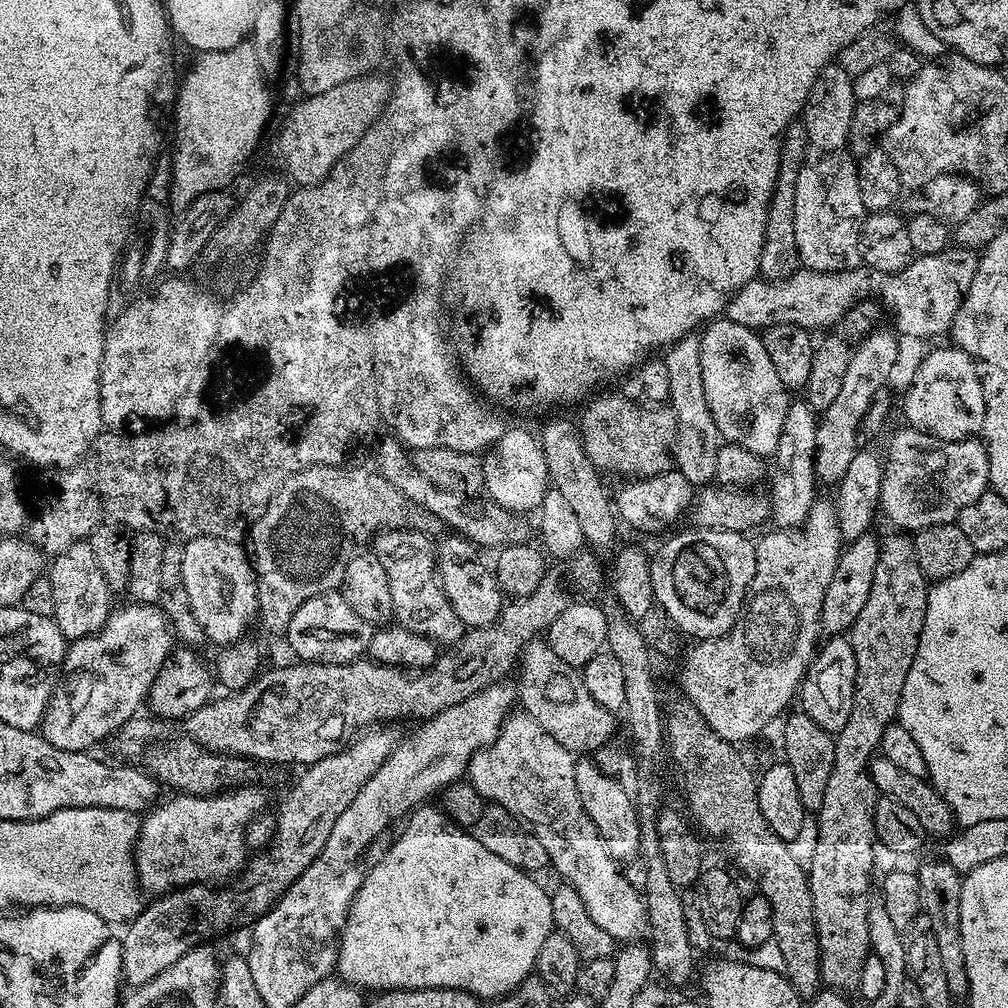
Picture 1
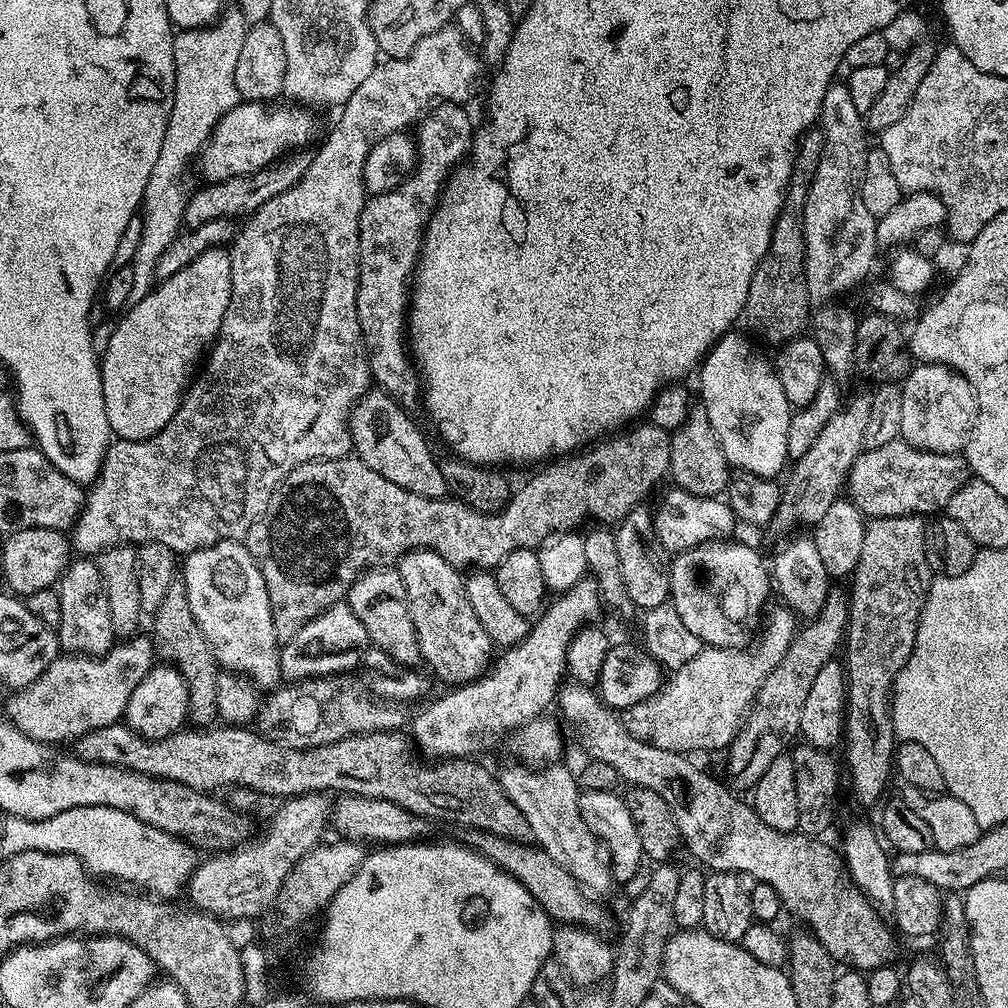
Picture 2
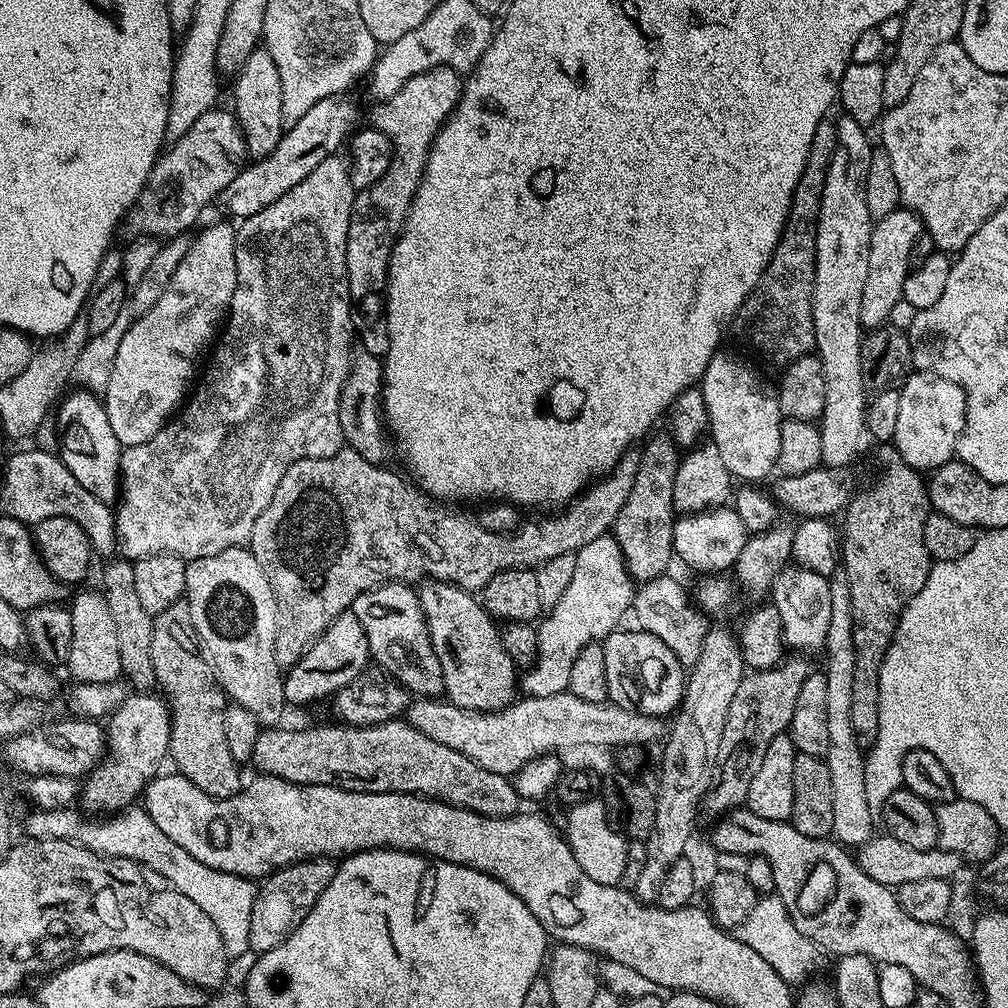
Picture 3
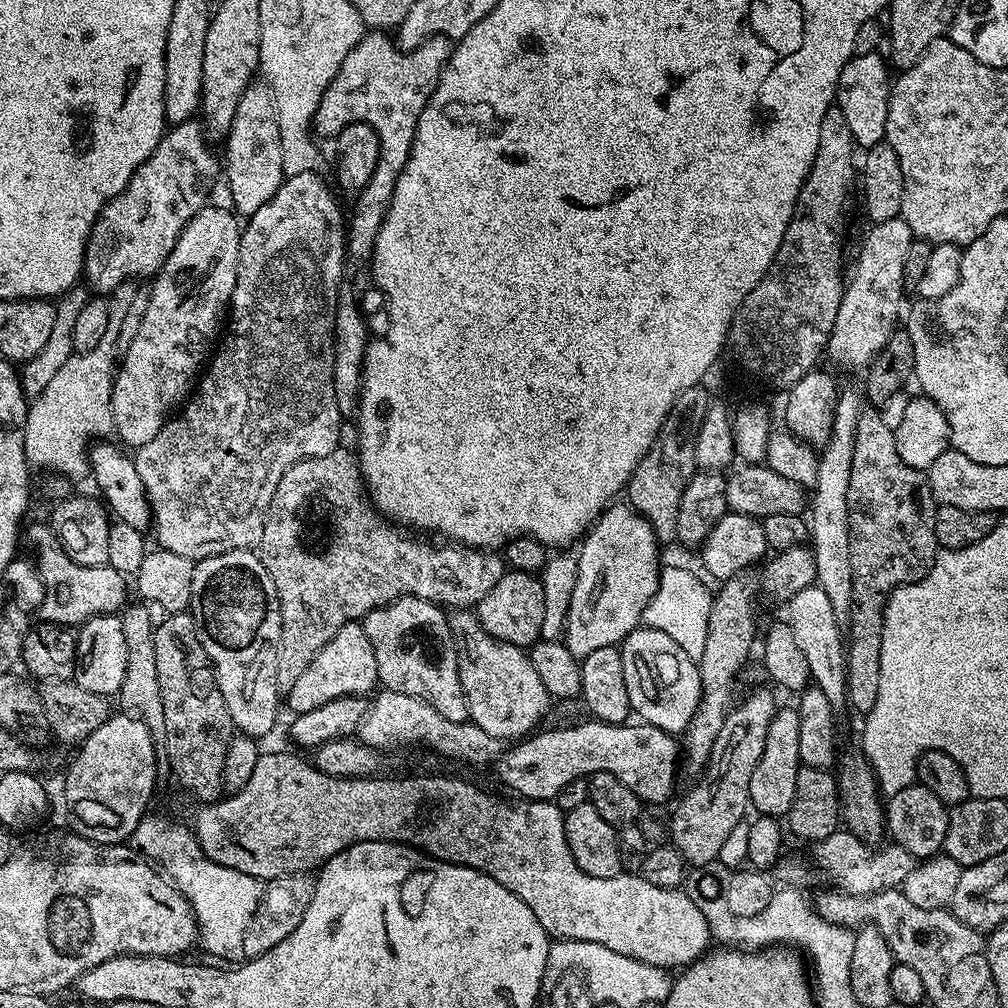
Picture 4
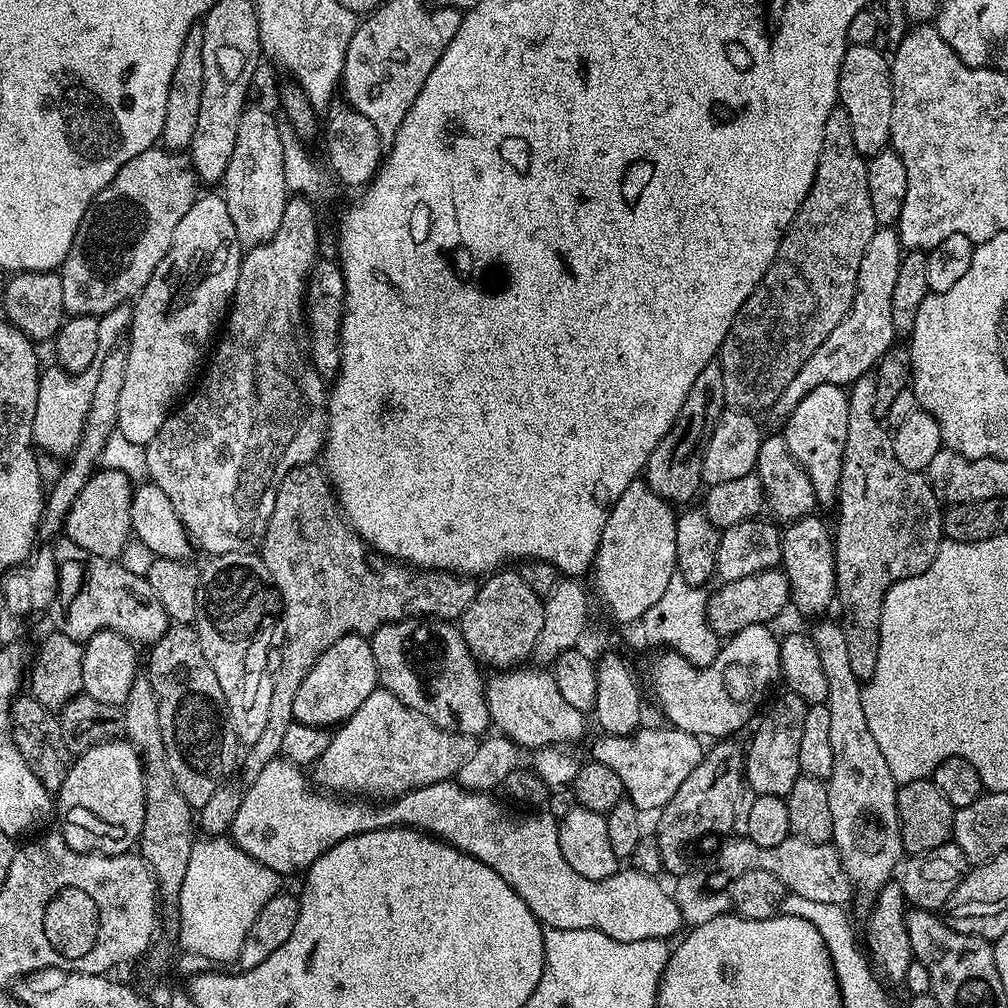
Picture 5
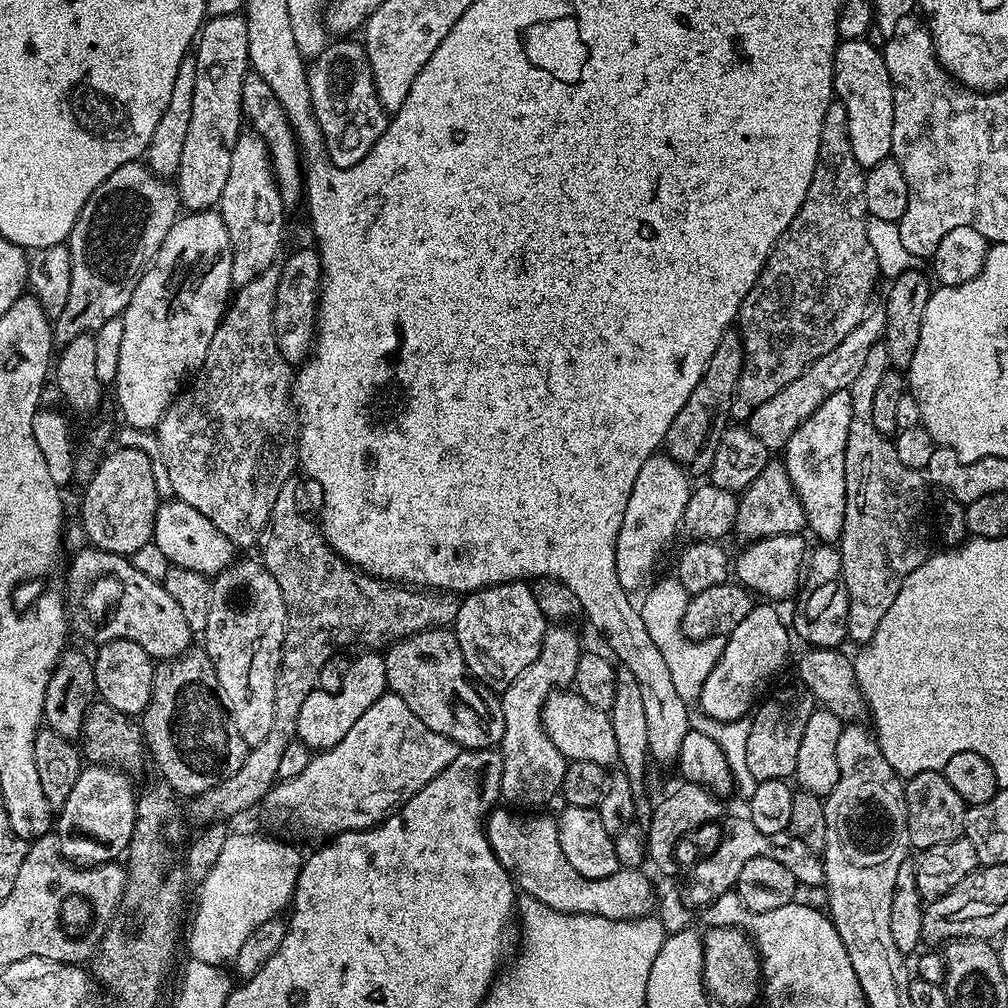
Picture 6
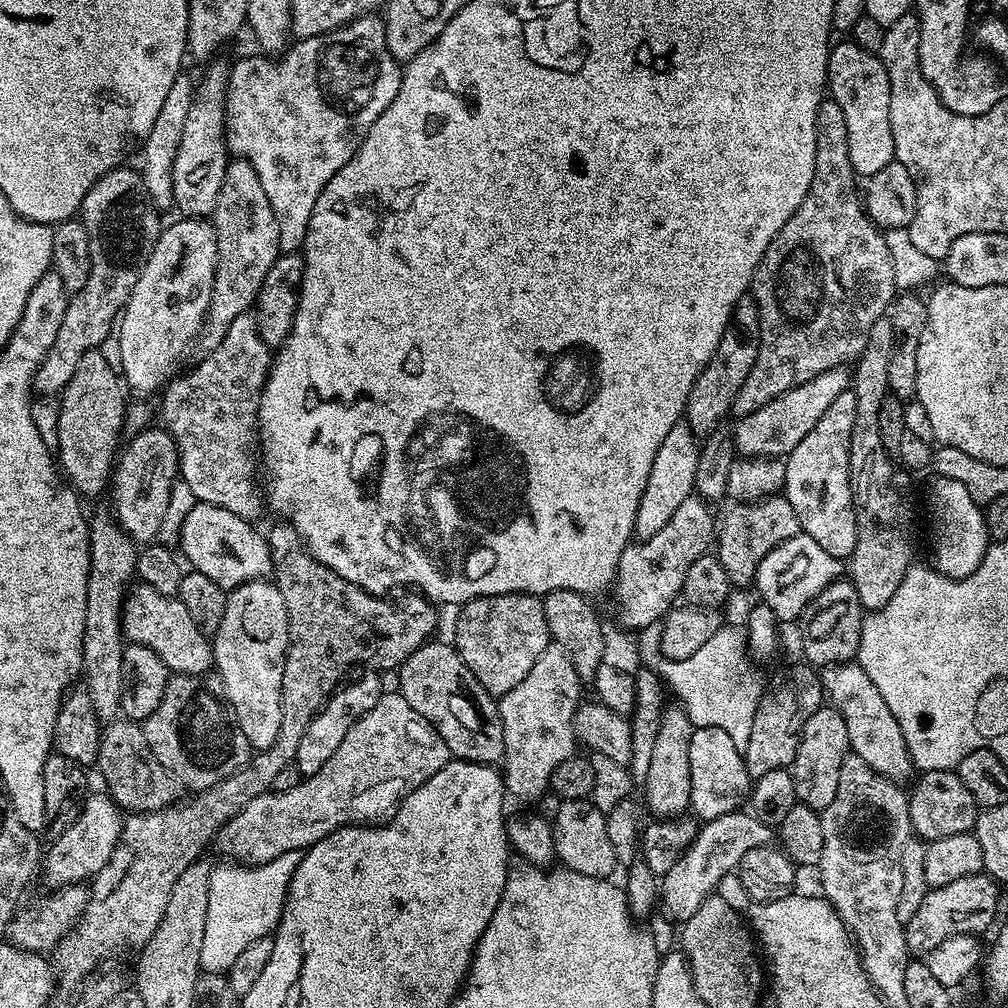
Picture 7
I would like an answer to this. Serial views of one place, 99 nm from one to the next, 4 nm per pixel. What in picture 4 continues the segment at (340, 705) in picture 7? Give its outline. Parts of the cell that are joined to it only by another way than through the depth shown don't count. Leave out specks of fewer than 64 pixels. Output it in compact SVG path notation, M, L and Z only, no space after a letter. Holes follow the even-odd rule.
M363 623L347 624L314 654L310 666L302 670L302 675L294 686L286 693L286 708L289 713L315 710L326 702L334 702L336 698L347 696L364 696L378 684L378 662L374 662L374 646L370 646L370 638L366 638Z

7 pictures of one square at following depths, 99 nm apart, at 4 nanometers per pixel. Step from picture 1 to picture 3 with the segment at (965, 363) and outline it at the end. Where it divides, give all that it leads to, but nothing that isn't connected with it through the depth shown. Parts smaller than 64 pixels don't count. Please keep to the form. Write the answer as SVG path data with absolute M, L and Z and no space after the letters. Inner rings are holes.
M919 370L905 378L899 390L898 419L891 438L897 454L917 470L931 470L953 459L968 409L963 390L946 378Z

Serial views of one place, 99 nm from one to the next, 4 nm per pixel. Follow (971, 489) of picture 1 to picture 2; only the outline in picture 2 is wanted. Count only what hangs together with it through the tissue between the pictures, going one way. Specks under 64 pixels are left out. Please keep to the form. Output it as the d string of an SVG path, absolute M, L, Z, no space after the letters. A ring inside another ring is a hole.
M890 438L882 446L861 452L847 473L846 484L848 480L852 487L850 499L865 517L910 516L939 513L969 476L970 469L963 455L918 450L905 440Z

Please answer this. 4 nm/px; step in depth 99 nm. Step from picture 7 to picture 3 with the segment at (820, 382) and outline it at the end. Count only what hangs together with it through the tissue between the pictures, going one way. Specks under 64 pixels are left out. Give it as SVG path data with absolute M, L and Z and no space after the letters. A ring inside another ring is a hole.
M903 206L895 208L893 212L873 223L870 238L870 266L866 270L866 286L862 290L862 314L860 315L861 325L865 329L871 330L887 325L889 323L888 315L896 307L901 307L904 299L904 279L910 271L910 248L913 246L914 240L924 233L924 224L921 222L920 216Z

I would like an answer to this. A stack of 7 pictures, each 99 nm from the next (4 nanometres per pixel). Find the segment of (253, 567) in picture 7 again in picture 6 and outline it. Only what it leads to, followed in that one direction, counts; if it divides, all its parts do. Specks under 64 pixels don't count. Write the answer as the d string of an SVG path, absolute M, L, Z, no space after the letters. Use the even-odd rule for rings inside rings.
M175 498L165 499L156 507L152 543L166 554L169 565L194 570L209 578L215 577L234 560L234 545L230 538L226 538L226 534L222 534L206 514L198 514L194 506L186 506L186 502Z

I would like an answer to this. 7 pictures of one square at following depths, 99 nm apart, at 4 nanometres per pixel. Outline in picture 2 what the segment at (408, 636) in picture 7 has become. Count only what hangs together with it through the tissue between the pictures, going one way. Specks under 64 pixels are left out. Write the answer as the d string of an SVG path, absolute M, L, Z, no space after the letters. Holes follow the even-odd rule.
M651 422L633 423L631 426L625 427L623 430L617 430L585 447L583 450L577 451L571 458L565 459L563 462L552 462L541 470L537 476L532 476L520 489L513 491L508 497L508 505L501 508L498 512L475 512L474 509L468 507L467 504L461 504L455 498L422 498L422 494L410 494L410 490L402 490L402 486L394 486L394 482L382 478L382 474L378 474L375 470L370 470L370 466L366 466L355 458L345 458L342 460L312 460L309 464L299 464L297 468L290 473L286 479L281 482L275 494L270 498L270 502L266 506L266 510L253 524L250 526L246 543L248 553L254 558L254 562L258 566L258 570L262 574L262 578L266 582L266 594L270 594L270 610L274 618L274 630L276 631L277 641L283 642L294 638L294 634L298 634L298 630L302 630L302 626L306 626L308 620L313 620L318 614L322 614L330 606L341 603L347 597L348 591L352 588L352 583L363 573L385 566L392 566L399 561L401 556L405 556L407 552L414 552L418 548L429 548L434 554L438 554L453 564L454 567L461 570L494 570L506 558L506 554L514 554L514 550L522 550L530 548L533 550L539 549L540 545L545 540L563 533L565 530L576 530L581 526L587 525L588 519L592 522L599 522L604 526L612 526L623 520L624 515L631 508L637 507L641 503L640 500L660 479L665 479L668 476L668 462L670 458L670 446L672 445L669 433L663 428L654 426Z

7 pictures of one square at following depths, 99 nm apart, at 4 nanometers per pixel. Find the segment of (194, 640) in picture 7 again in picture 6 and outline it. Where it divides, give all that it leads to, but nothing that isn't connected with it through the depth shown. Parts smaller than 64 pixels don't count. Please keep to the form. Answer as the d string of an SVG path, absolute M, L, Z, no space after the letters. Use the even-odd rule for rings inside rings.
M84 546L84 549L77 554L72 560L72 565L68 568L68 592L66 591L66 607L68 610L68 618L70 628L73 633L76 632L84 640L93 640L93 645L99 646L110 642L111 640L129 640L130 642L138 642L138 646L142 646L142 650L146 650L146 654L150 654L153 661L159 662L162 660L172 660L176 656L182 656L185 652L193 647L192 640L194 634L190 630L186 618L182 615L182 610L178 607L178 602L174 602L174 598L170 598L170 594L166 594L163 583L154 578L146 578L146 574L142 574L142 570L138 570L138 566L134 566L131 559L127 556L119 556L113 552L103 552L100 548Z

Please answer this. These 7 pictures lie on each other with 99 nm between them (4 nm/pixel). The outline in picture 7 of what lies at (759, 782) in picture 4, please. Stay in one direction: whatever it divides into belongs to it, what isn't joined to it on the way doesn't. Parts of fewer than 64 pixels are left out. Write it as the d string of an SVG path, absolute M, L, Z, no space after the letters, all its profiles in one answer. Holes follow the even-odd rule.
M799 663L782 669L773 680L767 681L762 698L758 702L758 710L754 710L754 726L750 729L750 742L743 752L746 770L752 778L770 774L770 770L791 766L798 754L802 730L806 726L806 722L810 722L810 714L817 712L825 703L826 697L821 673L807 663Z

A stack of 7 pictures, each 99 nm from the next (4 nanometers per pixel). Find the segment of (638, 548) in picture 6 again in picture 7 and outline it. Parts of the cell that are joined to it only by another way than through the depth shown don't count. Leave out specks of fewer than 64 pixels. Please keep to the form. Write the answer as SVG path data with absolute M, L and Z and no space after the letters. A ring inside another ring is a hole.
M688 423L675 424L670 434L666 434L662 446L658 446L658 454L654 454L650 478L646 478L646 490L642 490L642 498L638 502L634 532L640 540L648 540L654 534L658 534L658 530L666 526L674 510L678 510L678 506L682 506L682 502L686 502L686 498L693 495L699 457L700 444Z

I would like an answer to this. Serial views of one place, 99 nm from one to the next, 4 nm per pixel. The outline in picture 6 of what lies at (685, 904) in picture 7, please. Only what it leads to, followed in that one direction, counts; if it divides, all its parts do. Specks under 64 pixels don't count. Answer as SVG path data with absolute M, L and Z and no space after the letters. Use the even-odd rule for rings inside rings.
M736 814L724 832L724 841L693 866L688 876L688 885L682 888L685 901L692 906L707 906L722 898L722 894L733 891L742 866L746 866L750 858L774 858L774 862L782 862L782 866L794 874L797 885L816 888L824 884L824 861L814 850L810 850L810 846L802 843L802 838L793 836L791 831L767 836L754 827L754 822L747 815Z

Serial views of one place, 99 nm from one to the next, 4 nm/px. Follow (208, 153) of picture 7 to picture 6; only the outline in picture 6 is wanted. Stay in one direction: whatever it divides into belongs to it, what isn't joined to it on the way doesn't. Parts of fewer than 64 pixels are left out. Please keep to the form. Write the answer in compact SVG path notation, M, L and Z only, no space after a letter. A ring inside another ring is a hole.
M240 12L222 14L205 19L194 44L196 57L196 77L194 78L194 107L190 114L190 127L182 149L182 162L178 166L174 183L180 203L188 212L207 212L215 209L222 198L222 189L226 187L226 178L230 175L230 154L234 154L234 142L242 131L244 115L244 79L250 74L248 55L250 38L248 23Z

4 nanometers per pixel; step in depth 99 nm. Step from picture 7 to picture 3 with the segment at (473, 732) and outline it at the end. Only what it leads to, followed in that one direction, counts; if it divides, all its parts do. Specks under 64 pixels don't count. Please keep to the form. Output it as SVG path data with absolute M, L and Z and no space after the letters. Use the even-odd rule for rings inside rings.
M404 582L379 584L354 598L350 611L366 630L369 657L379 671L388 673L416 698L436 698L444 691L442 666L426 626L424 611L415 587Z

